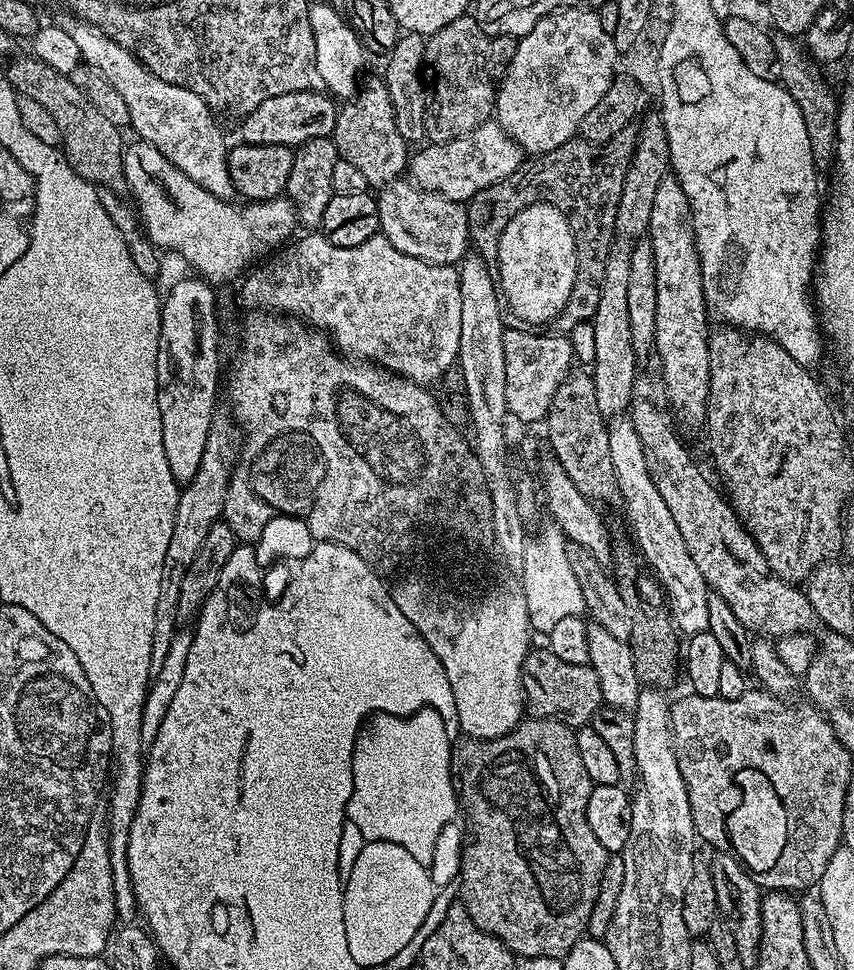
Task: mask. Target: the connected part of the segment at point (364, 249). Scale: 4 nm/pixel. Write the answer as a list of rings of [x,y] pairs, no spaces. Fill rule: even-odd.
[[[322,234],[304,235],[308,236],[293,239],[243,277],[240,296],[252,310],[291,314],[338,341],[339,349],[349,357],[378,364],[415,384],[432,386],[448,367],[457,363],[461,291],[459,271],[453,265],[428,264],[410,258],[410,254],[402,254],[402,250],[390,246],[383,234],[372,236],[357,248],[334,246]]]

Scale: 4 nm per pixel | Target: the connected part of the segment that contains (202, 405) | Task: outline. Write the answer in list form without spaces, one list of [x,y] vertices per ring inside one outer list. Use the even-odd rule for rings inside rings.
[[[192,278],[196,280],[180,280],[172,289],[163,297],[162,310],[161,310],[161,338],[160,338],[160,349],[158,350],[158,410],[162,410],[162,446],[166,446],[166,462],[170,462],[170,474],[174,474],[174,478],[177,482],[187,482],[194,478],[194,474],[198,474],[198,466],[202,466],[202,452],[206,450],[206,438],[210,434],[210,422],[212,421],[212,415],[216,412],[218,407],[218,401],[216,401],[216,383],[221,383],[222,380],[222,368],[220,372],[220,320],[216,317],[216,296],[212,293],[213,285],[205,282],[200,278]]]

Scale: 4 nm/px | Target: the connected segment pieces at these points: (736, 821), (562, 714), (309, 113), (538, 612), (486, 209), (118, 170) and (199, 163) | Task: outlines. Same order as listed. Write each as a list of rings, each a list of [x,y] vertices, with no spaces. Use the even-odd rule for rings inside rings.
[[[743,765],[732,774],[732,780],[742,796],[726,820],[731,851],[745,868],[761,876],[774,866],[786,846],[786,808],[768,776],[758,766]]]
[[[546,646],[533,647],[529,651],[522,666],[522,686],[529,717],[560,720],[573,730],[587,725],[604,704],[602,686],[598,686],[598,674],[594,674],[592,667],[562,662],[562,658]]]
[[[324,92],[278,94],[278,98],[266,98],[258,110],[247,113],[241,119],[244,121],[240,124],[239,139],[246,144],[292,148],[305,144],[310,138],[332,136],[336,131],[337,111],[337,101]]]
[[[549,524],[538,536],[525,543],[520,581],[527,600],[529,627],[535,633],[546,634],[554,630],[560,619],[585,613],[585,598],[570,567],[567,545],[567,537],[554,524]]]
[[[626,127],[609,144],[589,144],[583,138],[571,139],[554,150],[525,159],[510,178],[502,178],[502,182],[478,190],[478,194],[467,201],[468,224],[510,222],[514,214],[535,200],[556,200],[580,212],[580,264],[586,264],[586,260],[598,260],[604,268],[616,231],[616,207],[636,145],[636,133],[635,127]]]
[[[25,54],[12,65],[7,65],[7,78],[21,96],[34,98],[58,122],[62,151],[69,165],[82,178],[101,188],[109,188],[114,192],[123,193],[124,182],[124,149],[121,129],[109,122],[104,115],[94,107],[94,102],[74,86],[71,76],[64,76],[54,66],[46,66],[37,56]]]
[[[61,11],[54,22],[75,44],[83,63],[94,66],[122,94],[126,101],[126,110],[130,110],[130,128],[136,131],[139,139],[152,144],[175,168],[182,170],[186,178],[198,182],[210,194],[219,200],[232,200],[234,189],[230,170],[228,169],[229,145],[224,145],[224,136],[216,125],[213,109],[198,94],[186,90],[182,86],[174,86],[174,82],[162,82],[158,74],[154,74],[136,57],[118,42],[114,42],[106,34],[96,31],[91,24],[80,20],[71,12]]]

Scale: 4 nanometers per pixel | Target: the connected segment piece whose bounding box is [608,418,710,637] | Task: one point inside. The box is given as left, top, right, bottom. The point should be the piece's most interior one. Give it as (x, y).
(653, 527)

